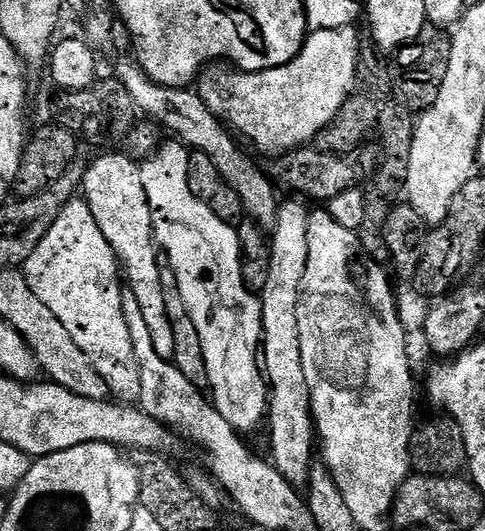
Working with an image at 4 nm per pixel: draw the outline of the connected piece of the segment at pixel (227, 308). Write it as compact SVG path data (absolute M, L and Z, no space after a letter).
M179 140L157 146L155 154L140 162L142 184L146 187L146 200L150 200L153 235L167 265L178 276L182 304L186 304L186 312L190 312L190 320L194 320L202 340L211 401L233 428L245 432L259 422L261 425L268 412L270 391L258 357L264 332L260 300L242 280L236 226L218 220L190 192L189 153L189 147Z

